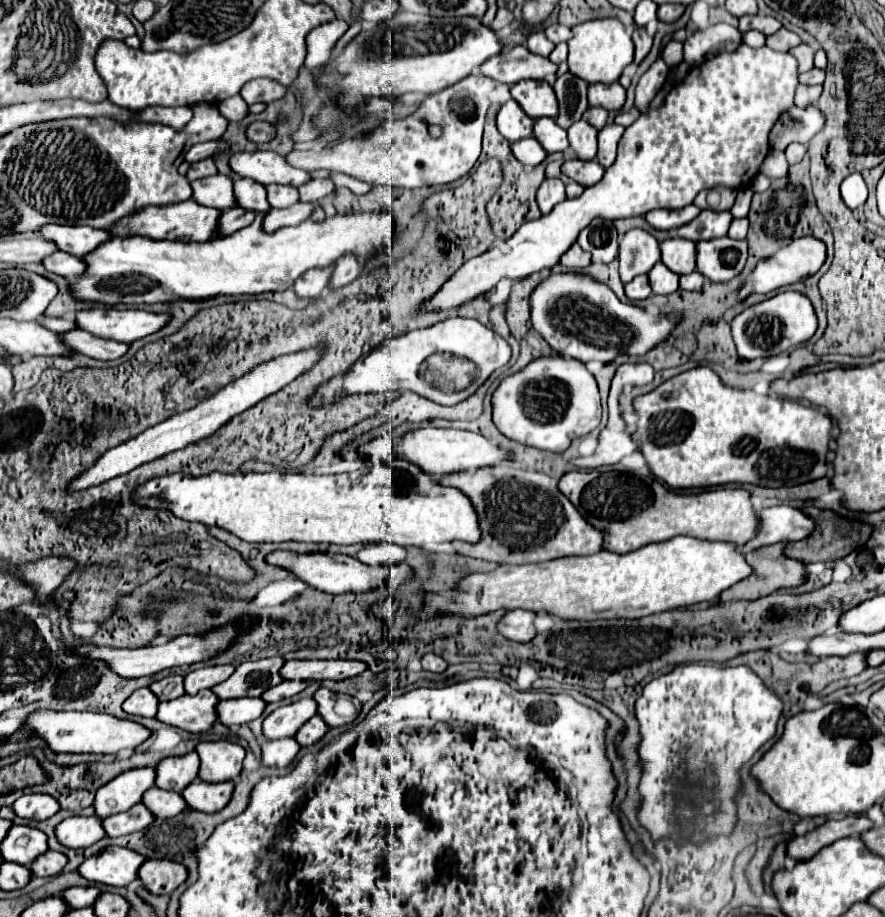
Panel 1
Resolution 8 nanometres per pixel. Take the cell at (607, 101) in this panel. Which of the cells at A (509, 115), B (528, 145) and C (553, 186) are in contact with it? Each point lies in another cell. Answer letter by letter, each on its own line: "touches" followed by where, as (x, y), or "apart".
A: apart
B: apart
C: apart

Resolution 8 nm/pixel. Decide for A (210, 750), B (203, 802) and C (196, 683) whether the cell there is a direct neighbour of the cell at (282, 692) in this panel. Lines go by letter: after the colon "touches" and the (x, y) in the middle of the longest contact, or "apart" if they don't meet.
A: apart
B: apart
C: apart

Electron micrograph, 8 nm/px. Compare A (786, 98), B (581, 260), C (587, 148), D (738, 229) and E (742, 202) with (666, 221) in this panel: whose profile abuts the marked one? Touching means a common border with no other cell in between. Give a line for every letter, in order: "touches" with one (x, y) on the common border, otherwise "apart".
A: touches (668, 209)
B: apart
C: apart
D: apart
E: apart

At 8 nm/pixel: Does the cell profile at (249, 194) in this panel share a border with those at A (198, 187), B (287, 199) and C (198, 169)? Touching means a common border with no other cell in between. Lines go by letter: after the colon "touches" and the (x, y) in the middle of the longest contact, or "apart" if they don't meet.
A: touches (233, 192)
B: touches (267, 197)
C: apart

